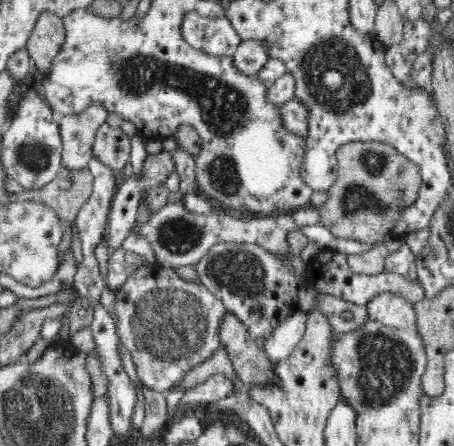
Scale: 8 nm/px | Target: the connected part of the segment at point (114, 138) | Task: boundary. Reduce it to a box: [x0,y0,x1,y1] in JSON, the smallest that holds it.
[93,121,131,172]

